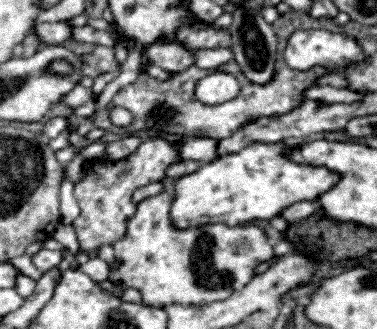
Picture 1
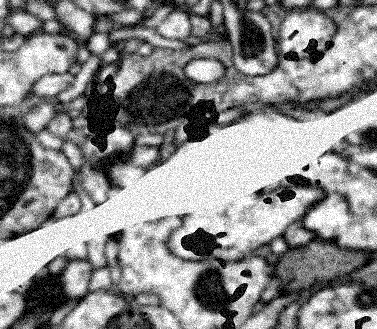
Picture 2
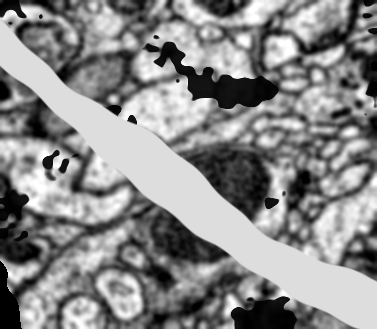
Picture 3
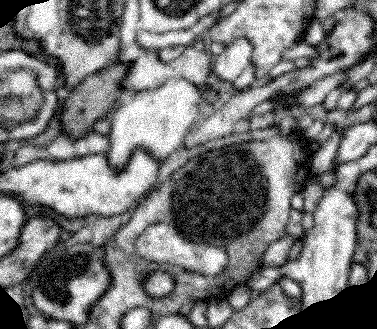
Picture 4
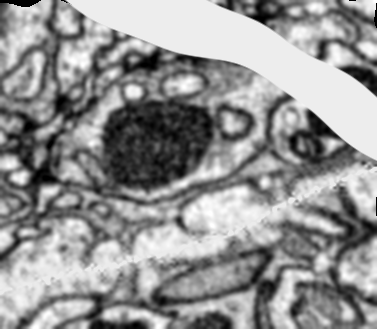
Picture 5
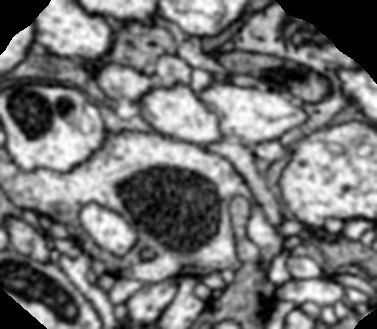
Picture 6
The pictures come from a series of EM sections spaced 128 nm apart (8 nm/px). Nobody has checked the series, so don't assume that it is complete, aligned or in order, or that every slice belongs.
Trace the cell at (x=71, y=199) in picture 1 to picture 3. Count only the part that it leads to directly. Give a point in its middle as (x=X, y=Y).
(x=293, y=85)

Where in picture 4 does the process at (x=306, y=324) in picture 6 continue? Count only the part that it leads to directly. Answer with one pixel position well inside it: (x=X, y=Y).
(x=355, y=139)

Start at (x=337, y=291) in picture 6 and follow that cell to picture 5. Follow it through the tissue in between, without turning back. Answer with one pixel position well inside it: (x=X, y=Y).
(x=3, y=165)

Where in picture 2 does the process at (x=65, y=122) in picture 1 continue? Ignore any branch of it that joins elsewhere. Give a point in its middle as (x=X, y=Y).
(x=39, y=118)

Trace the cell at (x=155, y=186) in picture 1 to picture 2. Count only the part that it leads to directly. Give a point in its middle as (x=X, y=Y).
(x=123, y=174)

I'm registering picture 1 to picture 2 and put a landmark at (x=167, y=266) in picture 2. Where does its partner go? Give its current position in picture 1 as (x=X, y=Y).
(x=159, y=250)

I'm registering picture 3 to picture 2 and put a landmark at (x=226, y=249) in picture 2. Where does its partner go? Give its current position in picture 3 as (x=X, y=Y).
(x=160, y=96)

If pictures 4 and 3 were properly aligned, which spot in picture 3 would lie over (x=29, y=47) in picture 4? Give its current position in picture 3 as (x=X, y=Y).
(x=69, y=1)

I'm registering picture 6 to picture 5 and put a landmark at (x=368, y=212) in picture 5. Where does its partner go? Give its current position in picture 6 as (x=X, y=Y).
(x=86, y=17)

